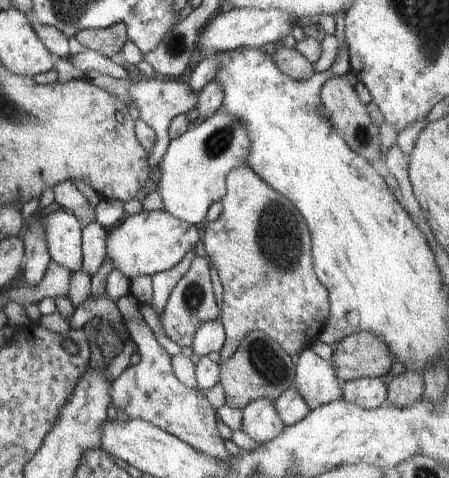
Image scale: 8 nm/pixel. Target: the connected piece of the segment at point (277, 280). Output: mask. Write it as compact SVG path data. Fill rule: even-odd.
M238 167L226 177L227 191L222 198L222 213L215 221L204 225L204 248L214 268L218 270L223 298L219 305L219 319L225 332L224 346L219 350L220 362L228 362L238 350L240 341L249 332L261 332L276 341L286 354L292 356L302 352L318 339L327 324L330 301L326 288L314 274L310 254L310 232L300 212L278 194L252 168Z

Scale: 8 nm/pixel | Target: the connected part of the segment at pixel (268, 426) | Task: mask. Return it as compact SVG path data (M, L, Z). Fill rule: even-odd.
M258 398L242 409L242 428L252 440L264 442L278 438L284 432L284 422L280 420L275 400Z

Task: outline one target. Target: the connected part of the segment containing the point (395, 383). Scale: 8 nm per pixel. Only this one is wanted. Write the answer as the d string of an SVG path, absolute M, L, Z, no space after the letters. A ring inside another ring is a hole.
M407 370L398 376L387 378L387 404L390 406L412 406L424 392L423 375Z

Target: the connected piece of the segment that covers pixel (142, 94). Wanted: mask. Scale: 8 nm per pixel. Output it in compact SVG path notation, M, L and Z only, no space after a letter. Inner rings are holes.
M91 70L84 75L84 80L100 86L104 92L116 96L118 100L122 100L124 104L128 105L130 102L138 108L140 114L139 118L142 119L152 130L154 130L157 139L154 143L151 154L148 154L148 166L150 166L150 174L153 178L157 176L158 165L160 159L166 154L170 137L168 136L168 128L170 123L176 116L182 113L187 113L192 108L196 108L198 104L198 95L196 90L192 90L192 86L188 86L186 79L163 79L157 77L152 80L144 80L144 78L134 79L130 78L112 78L111 75L102 74L100 71Z

